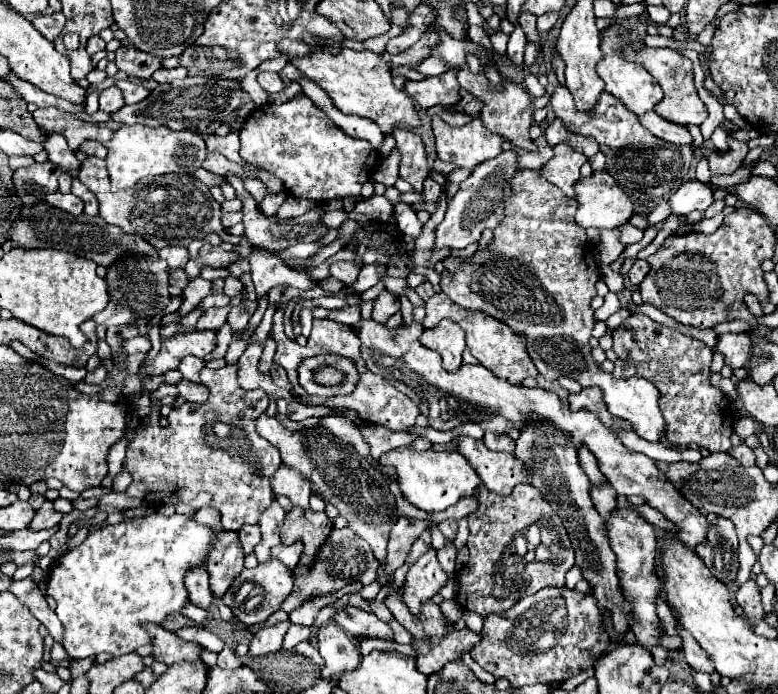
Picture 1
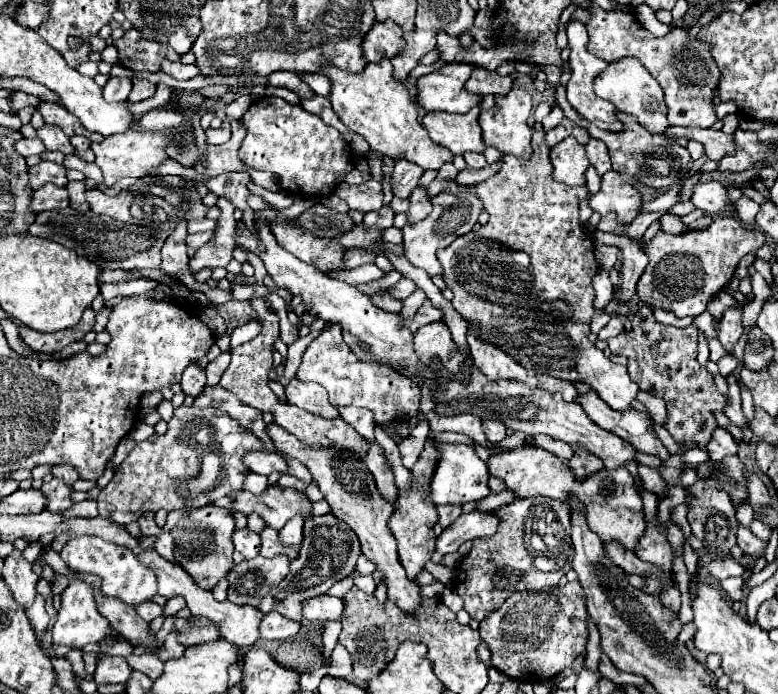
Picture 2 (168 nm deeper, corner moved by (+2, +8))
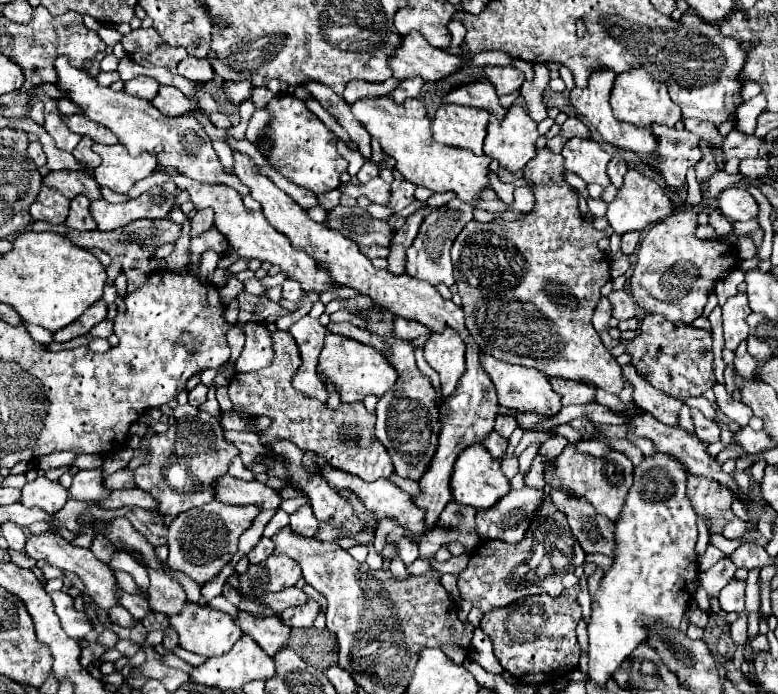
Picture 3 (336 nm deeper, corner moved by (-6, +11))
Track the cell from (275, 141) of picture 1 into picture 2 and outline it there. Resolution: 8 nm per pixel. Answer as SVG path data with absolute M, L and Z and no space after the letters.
M259 97L251 103L249 111L243 115L241 121L247 127L247 137L243 139L243 145L239 149L239 159L253 169L273 173L277 177L279 185L295 197L329 195L343 181L345 173L353 169L351 149L345 143L343 135L337 129L325 125L317 115L307 113L301 105L289 105L281 97Z

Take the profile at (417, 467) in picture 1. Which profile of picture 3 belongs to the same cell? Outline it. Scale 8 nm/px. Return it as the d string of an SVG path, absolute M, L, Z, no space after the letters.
M481 444L467 446L459 454L455 468L453 468L453 476L451 476L451 492L453 492L455 502L469 504L477 510L485 510L485 508L491 508L509 490L511 490L511 486L509 486L509 480L499 470L499 460L493 458Z

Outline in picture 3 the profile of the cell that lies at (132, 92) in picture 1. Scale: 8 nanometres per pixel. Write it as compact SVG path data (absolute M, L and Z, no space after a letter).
M159 86L157 90L157 98L151 100L151 104L161 110L161 114L165 116L181 116L185 112L191 110L199 110L197 104L189 102L181 90L177 90L175 86Z

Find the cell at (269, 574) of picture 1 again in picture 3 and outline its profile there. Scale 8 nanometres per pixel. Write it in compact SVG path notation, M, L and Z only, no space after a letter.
M271 554L267 562L249 564L247 572L239 576L245 596L263 598L269 592L281 592L291 588L301 578L301 566L287 556Z

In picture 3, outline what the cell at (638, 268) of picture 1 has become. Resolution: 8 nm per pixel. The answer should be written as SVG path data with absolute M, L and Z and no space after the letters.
M613 290L609 294L609 300L613 304L613 316L617 320L627 320L635 316L637 304L633 302L633 296L629 294L629 290Z

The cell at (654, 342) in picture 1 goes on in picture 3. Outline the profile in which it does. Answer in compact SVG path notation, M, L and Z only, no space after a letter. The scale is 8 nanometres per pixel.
M647 314L641 322L641 332L633 340L621 340L625 344L625 352L631 356L631 364L637 368L637 372L655 388L663 390L665 394L685 402L691 396L701 396L705 390L713 388L717 384L713 374L713 352L711 352L711 332L693 328L683 322L669 322L661 314Z

